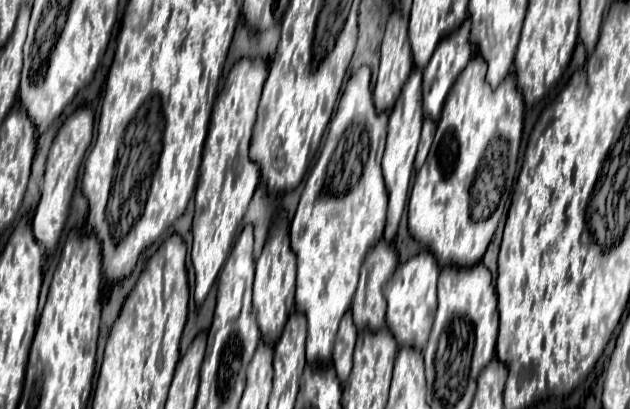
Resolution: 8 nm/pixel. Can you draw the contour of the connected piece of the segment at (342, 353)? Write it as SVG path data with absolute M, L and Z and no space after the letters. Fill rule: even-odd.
M348 310L340 322L338 338L336 338L336 346L334 346L334 366L336 366L340 382L346 382L350 368L352 368L352 350L354 350L354 342L356 342L356 332L358 330L352 322L352 312Z

